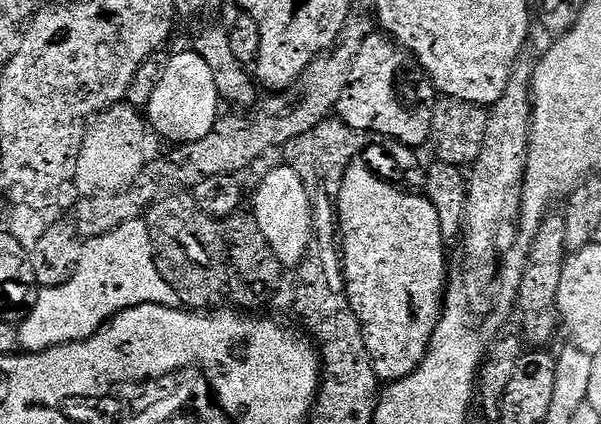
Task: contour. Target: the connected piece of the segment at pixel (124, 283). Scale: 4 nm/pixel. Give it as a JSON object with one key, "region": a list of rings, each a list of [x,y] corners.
{"region":[[[136,218],[122,228],[114,228],[114,232],[106,232],[106,236],[87,239],[72,279],[61,286],[41,289],[34,308],[19,323],[20,347],[37,354],[50,346],[81,342],[107,326],[114,315],[142,304],[179,307],[180,301],[158,272],[147,221]]]}

